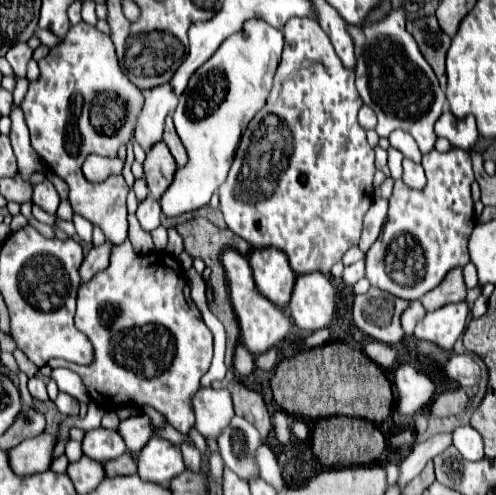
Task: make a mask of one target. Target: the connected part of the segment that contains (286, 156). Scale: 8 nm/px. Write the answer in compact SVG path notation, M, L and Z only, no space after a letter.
M290 18L288 24L282 28L284 34L284 52L282 52L282 60L280 66L274 74L274 86L270 90L270 96L266 100L266 104L262 106L262 110L252 118L252 122L248 124L248 130L242 134L242 142L236 150L236 158L232 162L232 168L228 172L226 182L220 186L220 210L224 214L226 226L238 234L240 238L244 238L252 248L278 248L288 256L290 268L296 274L310 274L310 272L322 272L322 274L330 274L330 268L342 260L344 252L358 244L360 240L360 232L362 232L362 218L368 212L370 204L372 204L372 196L374 196L374 188L372 188L372 178L374 178L374 150L370 148L370 144L366 142L366 132L364 128L358 124L358 110L362 106L362 98L358 96L356 84L354 84L354 70L344 68L344 64L340 62L340 58L336 56L330 38L324 34L324 30L320 28L318 20L314 18Z

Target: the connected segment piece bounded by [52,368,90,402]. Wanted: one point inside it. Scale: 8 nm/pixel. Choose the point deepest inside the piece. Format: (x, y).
(67, 381)

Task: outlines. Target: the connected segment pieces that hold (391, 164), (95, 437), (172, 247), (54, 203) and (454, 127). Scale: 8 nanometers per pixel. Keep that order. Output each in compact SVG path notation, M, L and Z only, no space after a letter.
M388 148L388 168L390 168L390 176L394 180L402 178L402 152L398 152L396 148Z
M96 428L96 430L90 430L84 434L82 452L88 458L94 458L96 462L106 462L106 460L114 460L120 454L124 454L126 444L116 430Z
M168 228L168 248L166 248L170 254L174 254L174 256L178 256L182 250L184 250L184 246L182 246L182 238L180 238L180 234L176 232L176 228Z
M44 180L40 184L34 186L34 194L32 194L32 202L38 204L42 210L46 210L48 214L56 214L58 204L60 204L60 196L56 194L52 182Z
M444 110L442 116L438 118L436 134L448 138L454 148L462 148L462 150L470 150L478 140L474 116L470 114L466 118L456 118L450 110Z

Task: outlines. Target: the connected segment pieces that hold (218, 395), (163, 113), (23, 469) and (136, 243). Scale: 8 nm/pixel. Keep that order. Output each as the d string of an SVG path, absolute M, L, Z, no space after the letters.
M200 388L192 396L192 410L196 416L196 430L208 438L218 438L220 432L228 426L234 416L232 398L228 390L214 390L214 388Z
M156 86L152 90L142 90L144 94L144 108L140 112L138 124L136 124L136 142L142 146L146 152L152 148L156 142L162 140L162 130L164 130L164 118L168 116L170 110L176 108L178 98L172 94L172 86Z
M42 432L36 438L28 438L20 442L20 446L8 452L12 472L20 476L28 476L28 474L48 470L52 450L54 450L54 436L46 432Z
M128 214L128 222L130 222L130 242L134 246L136 252L140 254L146 254L146 252L152 252L154 250L154 244L152 244L152 236L150 232L142 230L138 218L134 214Z

